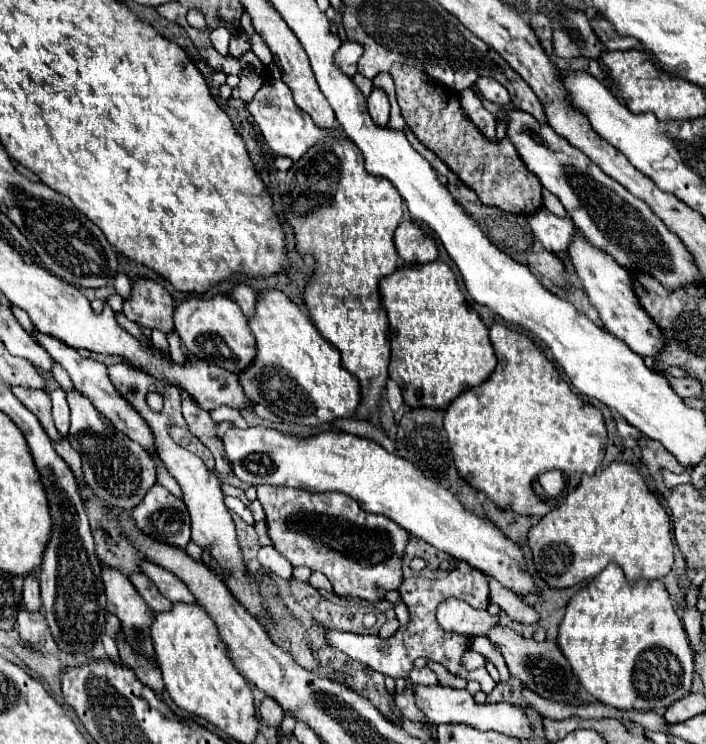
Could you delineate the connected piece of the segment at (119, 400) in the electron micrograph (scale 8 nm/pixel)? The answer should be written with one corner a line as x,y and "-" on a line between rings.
37,333
37,339
41,343
41,347
57,361
65,367
65,371
69,373
71,381
73,381
73,387
79,389
79,393
83,393
85,397
91,399
91,403
95,405
95,409
105,417
109,419
119,431
123,431
131,441
137,441
141,447
145,447
145,451
149,455
155,455
157,457
157,449
153,445
153,431
149,429
149,425
143,421
143,417
135,411
135,407
131,407
121,395
119,391
115,389
115,385
111,383
109,375
107,375
107,367
95,359
83,359
75,349
71,349
69,345
63,345
63,341
57,341
55,337
51,335
41,335

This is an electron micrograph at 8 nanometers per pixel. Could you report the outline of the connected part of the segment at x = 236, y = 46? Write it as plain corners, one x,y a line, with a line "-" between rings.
241,32
231,37
228,53
235,58
239,58
244,52
250,50
250,48
249,38
245,33

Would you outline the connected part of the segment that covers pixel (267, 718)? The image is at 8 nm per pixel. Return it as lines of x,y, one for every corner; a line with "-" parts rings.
265,697
263,701
261,701
261,719
267,723
267,725
279,725
281,721
283,721
283,709
281,709
281,705
275,701
275,699
271,699
271,697

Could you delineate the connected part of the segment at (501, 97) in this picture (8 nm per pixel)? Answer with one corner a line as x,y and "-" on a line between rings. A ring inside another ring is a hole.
480,77
477,80
477,85
479,85
483,97
489,99
489,101
493,101
493,103
507,105
511,101
511,97
507,95
507,89
503,85
499,85
499,81
495,81
495,79

